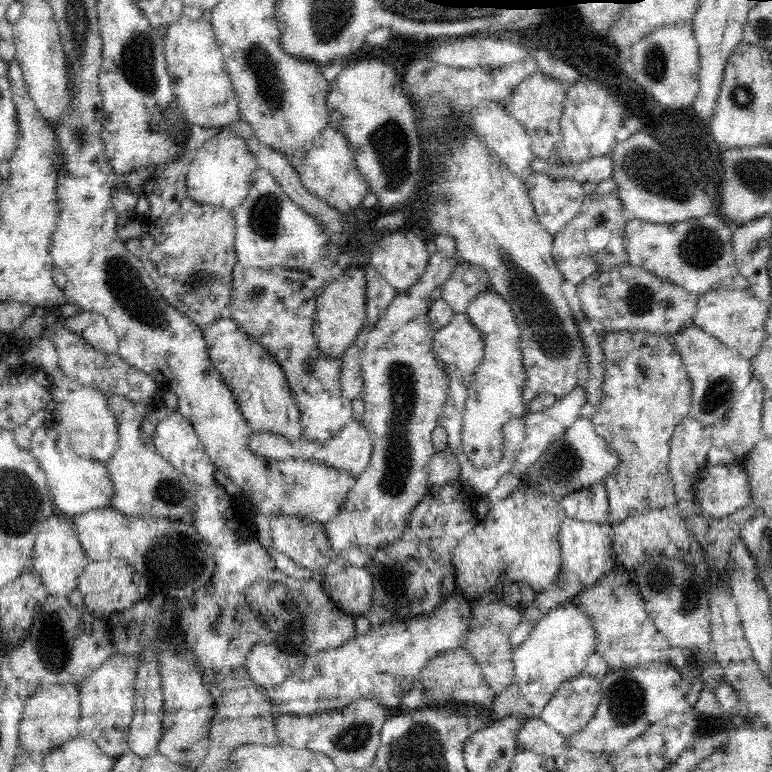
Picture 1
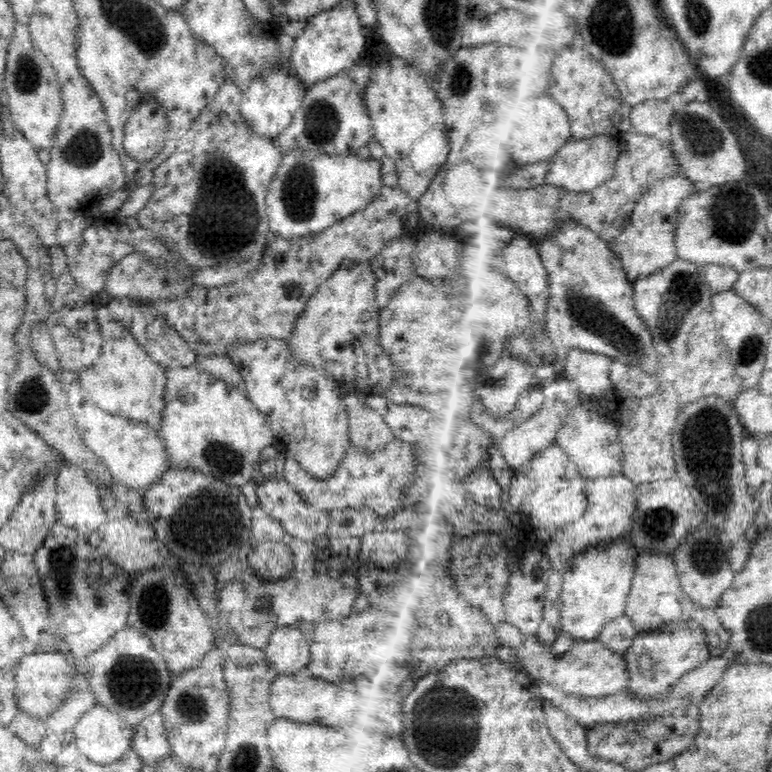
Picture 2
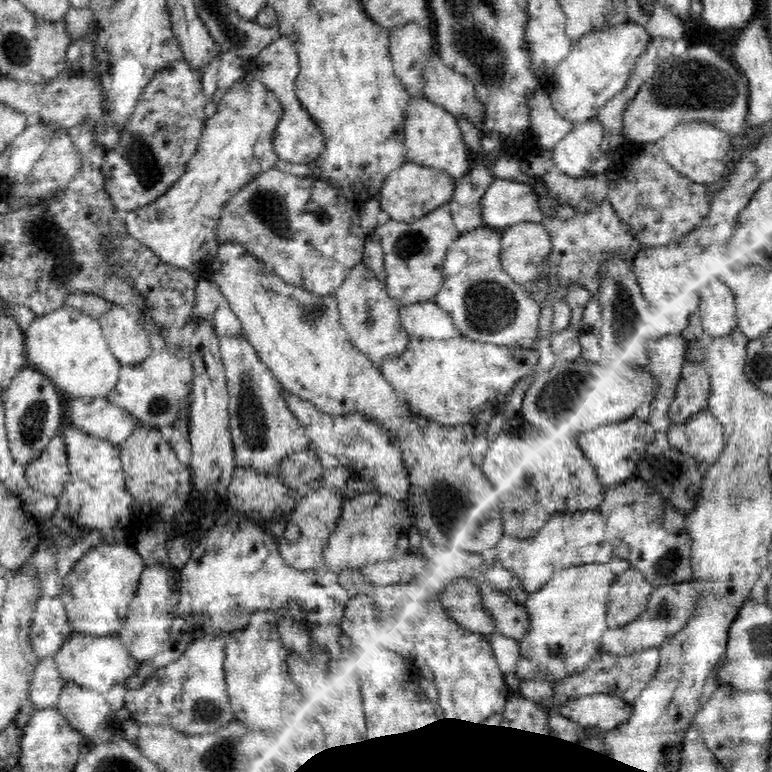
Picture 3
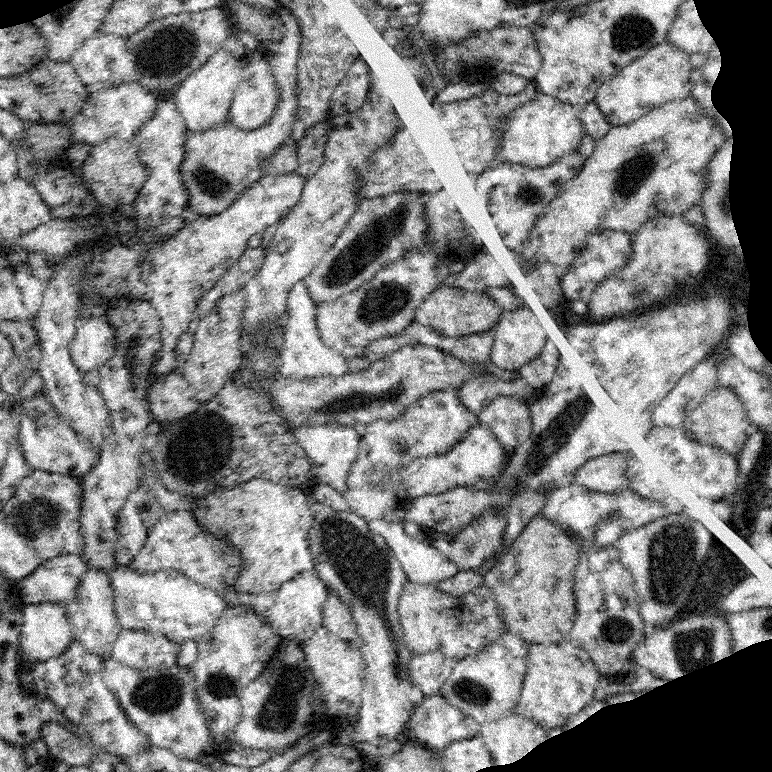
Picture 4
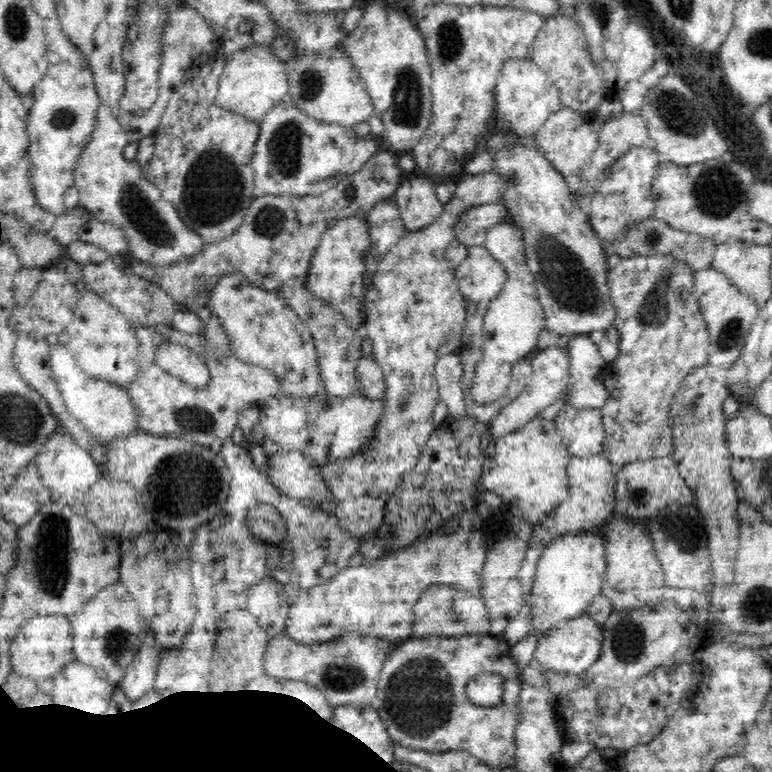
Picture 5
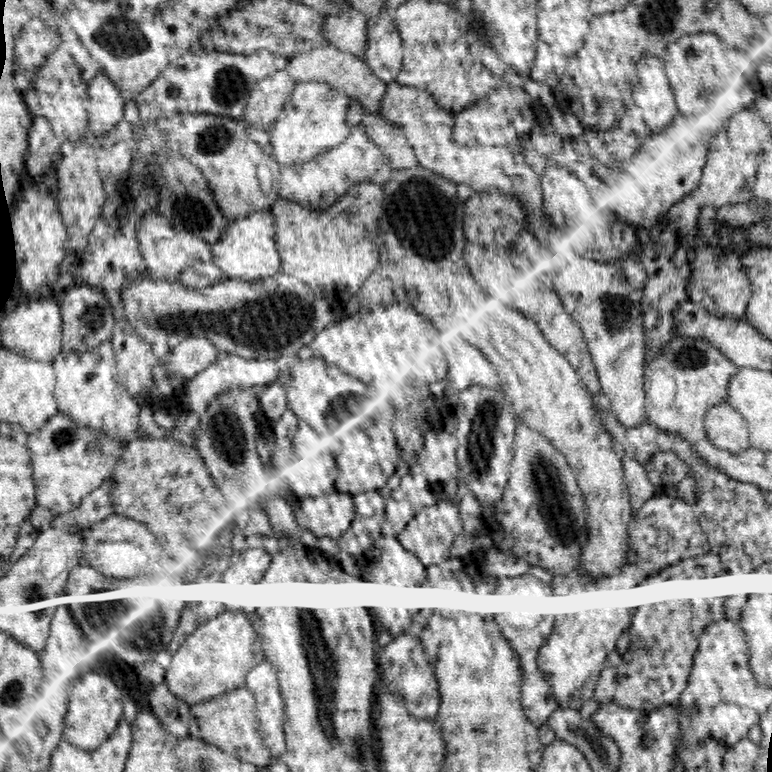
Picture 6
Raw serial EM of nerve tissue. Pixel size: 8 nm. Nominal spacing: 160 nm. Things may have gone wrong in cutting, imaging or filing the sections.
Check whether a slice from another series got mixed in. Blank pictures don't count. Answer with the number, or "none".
none

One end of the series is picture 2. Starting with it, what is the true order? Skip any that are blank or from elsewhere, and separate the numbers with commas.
2, 5, 1, 4, 6, 3

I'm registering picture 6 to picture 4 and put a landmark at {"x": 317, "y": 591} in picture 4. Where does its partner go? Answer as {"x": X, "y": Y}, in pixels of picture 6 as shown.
{"x": 248, "y": 271}

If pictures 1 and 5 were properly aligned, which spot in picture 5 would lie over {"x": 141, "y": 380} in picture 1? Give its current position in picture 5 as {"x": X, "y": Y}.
{"x": 153, "y": 301}

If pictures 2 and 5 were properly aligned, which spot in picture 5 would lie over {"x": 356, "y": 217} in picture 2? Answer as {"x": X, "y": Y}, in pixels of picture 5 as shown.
{"x": 343, "y": 181}

